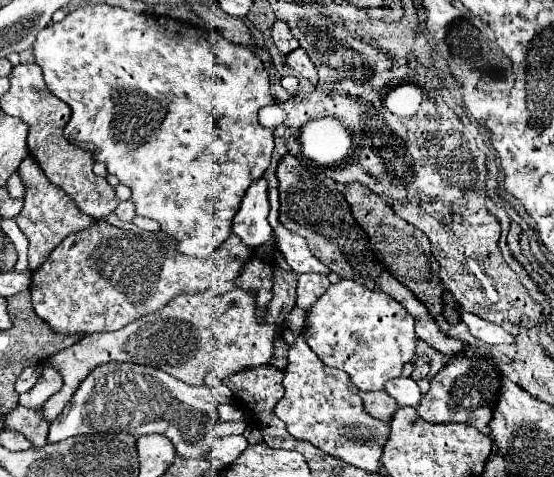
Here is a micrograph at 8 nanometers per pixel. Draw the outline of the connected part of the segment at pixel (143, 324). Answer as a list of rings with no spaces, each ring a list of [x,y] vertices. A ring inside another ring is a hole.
[[[273,266],[273,290],[271,290],[273,298],[265,306],[265,318],[259,316],[255,292],[235,288],[221,296],[215,296],[211,292],[181,294],[175,296],[175,300],[171,300],[159,312],[147,314],[119,332],[101,332],[81,338],[73,346],[51,356],[51,364],[61,372],[65,384],[55,396],[51,396],[45,402],[43,406],[45,420],[49,422],[55,420],[61,414],[63,406],[71,400],[71,396],[79,388],[79,382],[83,382],[83,378],[87,378],[91,370],[107,362],[147,364],[193,386],[205,384],[205,376],[213,368],[219,378],[229,378],[237,372],[271,364],[275,352],[273,340],[283,330],[287,314],[295,308],[297,280],[299,280],[297,272],[283,270],[281,266]]]

